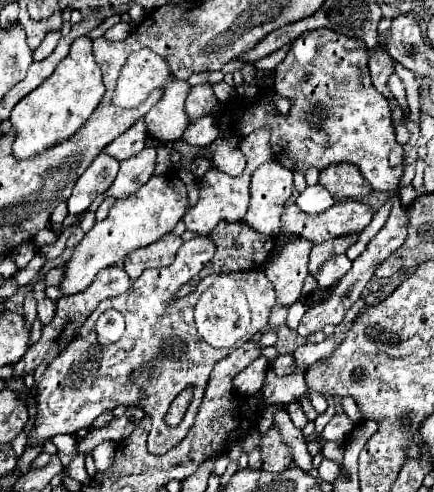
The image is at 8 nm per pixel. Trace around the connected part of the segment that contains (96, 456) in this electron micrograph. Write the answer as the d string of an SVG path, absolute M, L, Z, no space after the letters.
M105 441L91 452L98 472L104 473L113 464L115 448L114 441Z

